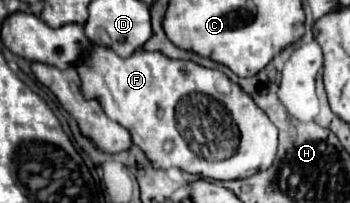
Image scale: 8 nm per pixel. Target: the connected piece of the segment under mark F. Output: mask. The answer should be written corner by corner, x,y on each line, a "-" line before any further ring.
93,45
93,55
89,55
89,59
85,59
85,63
77,65
79,77
81,77
81,91
85,95
85,99
97,99
105,111
105,115
113,121
117,121
121,127
125,127
131,133
133,143
145,153
145,157
151,161
151,165
155,169
171,169
177,167
185,173
191,175
201,175
203,179
211,179
211,181
231,181
231,179
245,179
255,175
261,169
267,169
277,153
277,127
269,121
269,117
255,105
255,101
233,81
229,81
221,71
217,69
207,69
201,67
193,61
177,61
177,59
169,59
167,55
159,53
159,51
135,51
133,55
129,55
127,59
121,59
115,51
109,51
107,47
101,45

